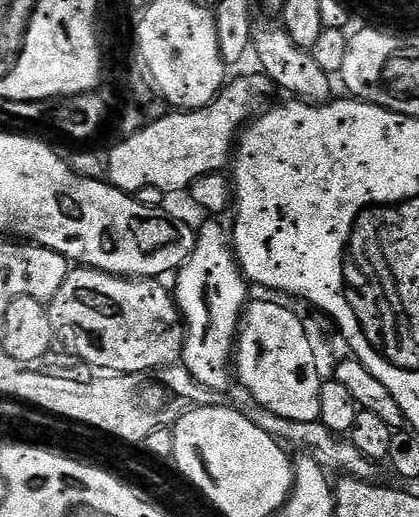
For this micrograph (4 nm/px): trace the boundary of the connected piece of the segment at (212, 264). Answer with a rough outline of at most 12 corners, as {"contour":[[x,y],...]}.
{"contour":[[210,219],[172,296],[181,364],[226,391],[248,282]]}

